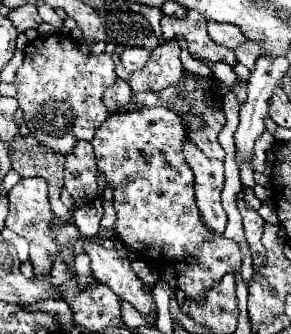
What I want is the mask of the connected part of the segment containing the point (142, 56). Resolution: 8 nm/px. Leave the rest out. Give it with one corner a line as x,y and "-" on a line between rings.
127,47
121,53
121,63
129,73
133,73
133,71
143,69
149,57
151,57
151,51
147,51
145,47

